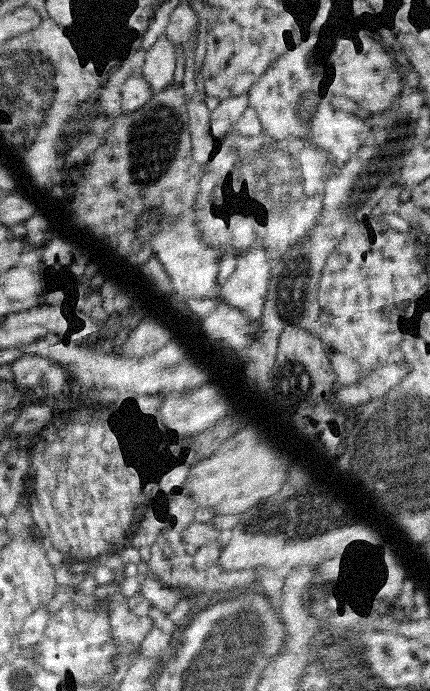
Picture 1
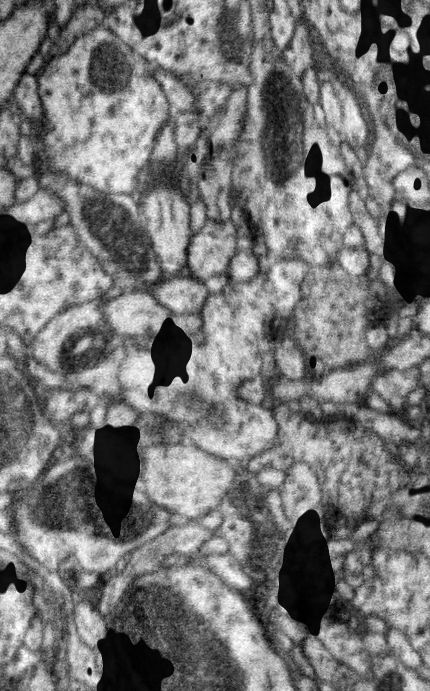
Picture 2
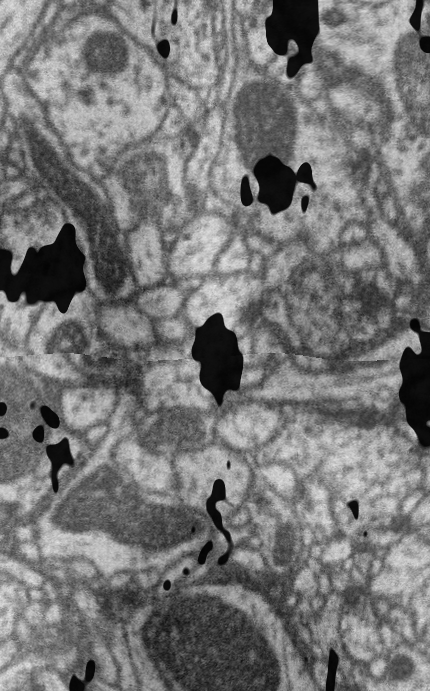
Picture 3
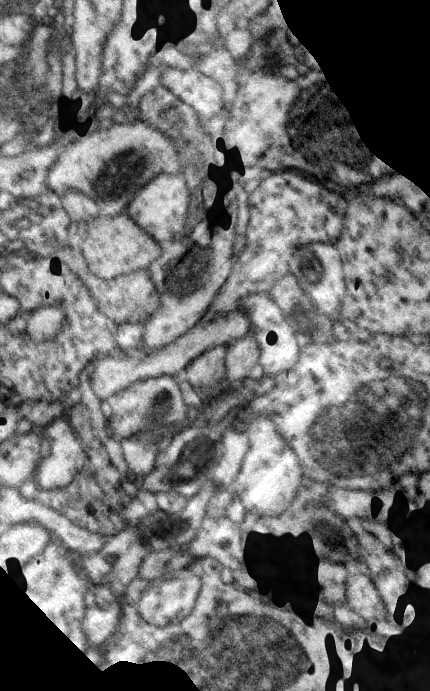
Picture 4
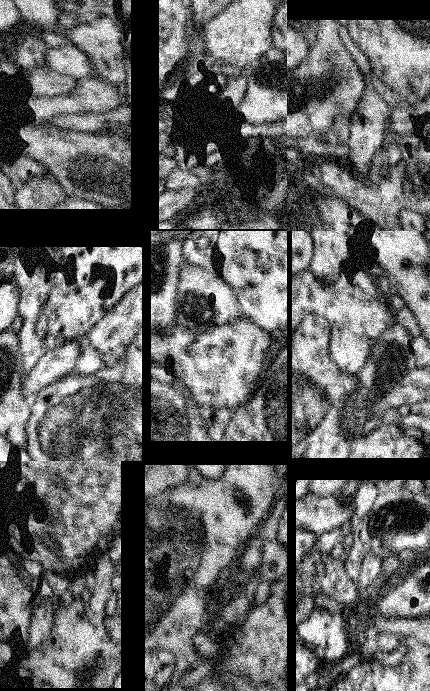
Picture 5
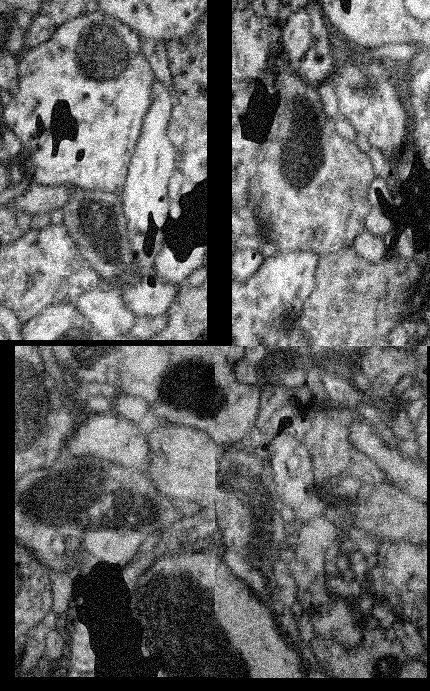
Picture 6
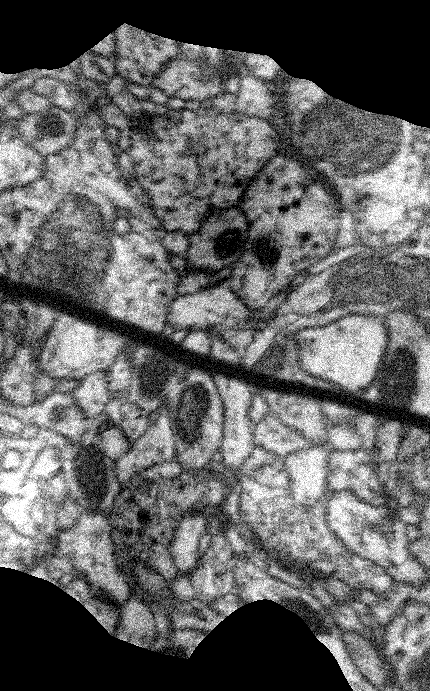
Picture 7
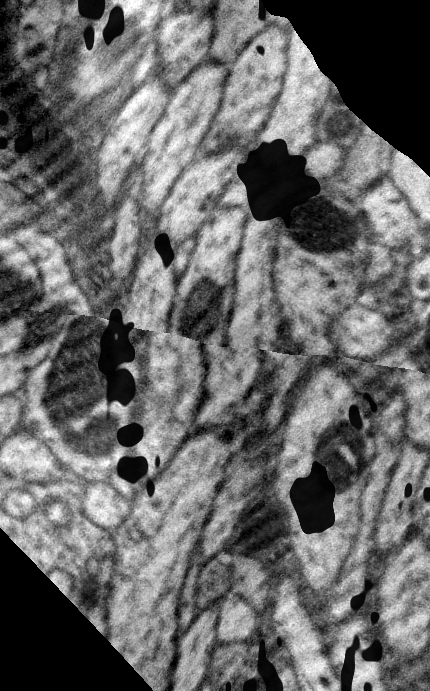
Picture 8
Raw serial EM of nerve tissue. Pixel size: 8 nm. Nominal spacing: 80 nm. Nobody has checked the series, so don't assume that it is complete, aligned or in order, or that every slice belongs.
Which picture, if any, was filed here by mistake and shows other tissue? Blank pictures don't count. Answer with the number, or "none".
8

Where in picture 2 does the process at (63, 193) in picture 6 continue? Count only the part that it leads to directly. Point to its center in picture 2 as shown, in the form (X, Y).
(44, 206)

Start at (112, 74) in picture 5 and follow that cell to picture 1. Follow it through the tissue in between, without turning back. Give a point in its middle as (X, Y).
(248, 284)

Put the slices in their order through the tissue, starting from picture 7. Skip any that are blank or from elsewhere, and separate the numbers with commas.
7, 4, 5, 1, 3, 2, 6

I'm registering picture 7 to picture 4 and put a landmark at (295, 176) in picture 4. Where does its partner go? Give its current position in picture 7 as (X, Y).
(323, 198)

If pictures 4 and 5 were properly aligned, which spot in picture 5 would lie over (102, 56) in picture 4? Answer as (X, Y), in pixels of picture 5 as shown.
(333, 203)

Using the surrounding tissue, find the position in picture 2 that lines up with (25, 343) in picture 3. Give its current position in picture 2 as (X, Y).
(39, 348)

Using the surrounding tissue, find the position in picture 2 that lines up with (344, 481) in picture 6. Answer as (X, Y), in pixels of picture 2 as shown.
(350, 498)

